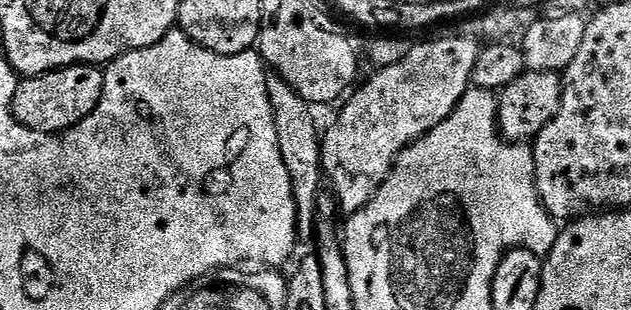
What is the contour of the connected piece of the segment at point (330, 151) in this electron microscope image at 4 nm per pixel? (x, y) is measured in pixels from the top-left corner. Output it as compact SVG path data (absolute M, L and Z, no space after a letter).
M460 35L454 38L435 39L432 43L417 45L415 43L395 64L378 68L374 72L376 75L368 83L360 82L350 92L349 98L342 104L343 112L336 117L335 124L328 131L326 128L322 132L325 179L326 182L331 182L330 190L337 200L340 212L354 213L361 210L387 180L399 154L424 135L428 135L441 121L449 118L461 97L469 90L473 66L477 63L481 47L474 38Z

